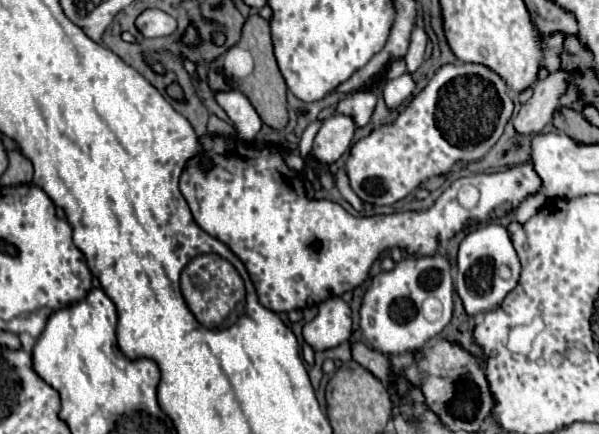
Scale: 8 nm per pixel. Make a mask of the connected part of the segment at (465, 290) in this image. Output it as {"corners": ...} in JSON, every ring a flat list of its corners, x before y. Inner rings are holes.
{"corners":[[486,224,482,228,470,232,460,242,456,267,456,291,462,298,466,314,470,314,470,316,496,310,502,304,504,296,516,286,518,276,520,276,520,260,512,246,510,234,506,228,502,228,498,224],[500,268,508,268,510,276,502,278]]}

